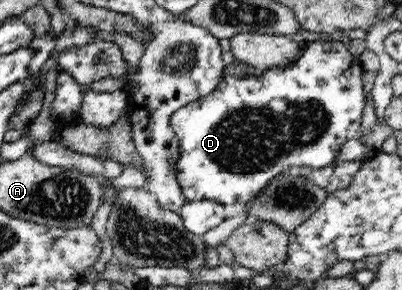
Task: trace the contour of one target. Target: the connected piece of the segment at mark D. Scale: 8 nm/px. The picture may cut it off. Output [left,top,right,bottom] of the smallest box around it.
[170,36,365,204]

